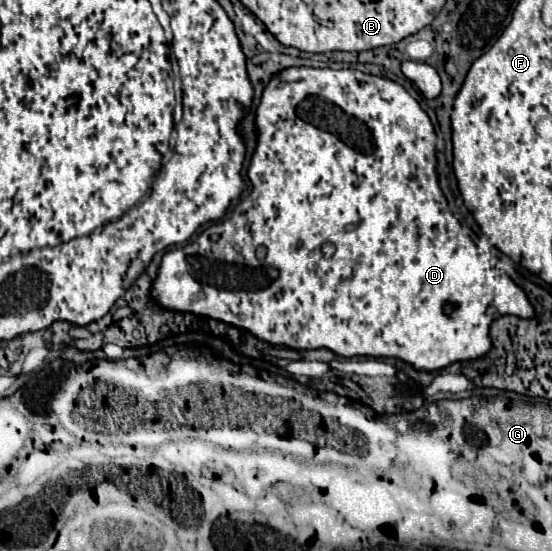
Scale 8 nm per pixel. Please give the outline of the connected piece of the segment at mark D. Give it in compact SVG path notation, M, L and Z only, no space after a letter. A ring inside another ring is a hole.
M291 67L275 75L265 87L261 105L257 107L255 123L259 129L259 143L257 143L257 149L251 157L251 165L247 171L253 183L253 191L235 207L235 211L231 213L227 221L207 227L193 243L167 251L159 267L159 275L151 289L151 295L165 309L183 311L183 313L191 311L197 315L221 319L235 327L247 329L255 337L267 343L273 343L273 345L285 345L291 349L325 347L341 357L355 357L355 355L369 355L369 357L381 357L381 359L391 357L391 359L401 359L421 371L437 371L455 361L483 357L491 349L489 325L495 313L517 315L523 319L529 319L535 315L523 289L517 287L505 271L501 271L501 261L504 261L505 257L496 256L491 252L488 252L487 257L487 253L479 251L473 239L461 231L459 221L449 211L447 199L443 197L439 183L437 183L433 125L427 113L421 109L421 105L399 83L383 79L383 77L367 75L357 69L333 71L333 69L313 69L313 67ZM261 245L267 249L263 259L257 257L257 249ZM445 303L455 305L449 315L443 311Z

